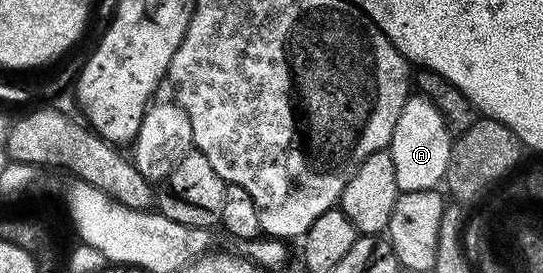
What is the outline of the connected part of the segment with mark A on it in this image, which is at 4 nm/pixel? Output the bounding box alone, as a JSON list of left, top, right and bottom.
[388,97,452,192]

